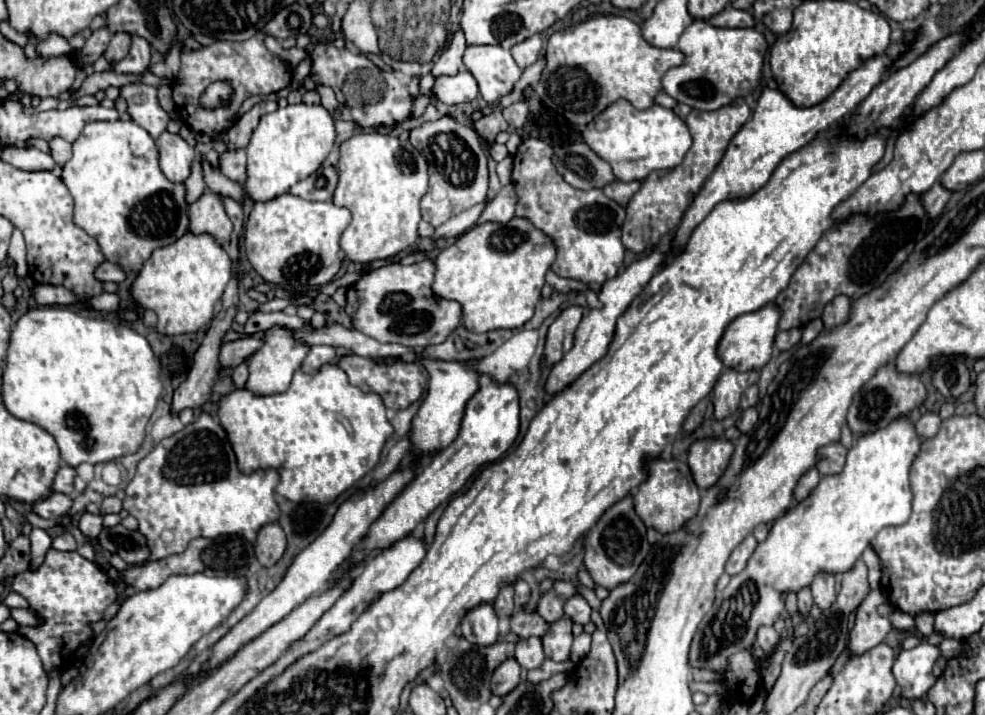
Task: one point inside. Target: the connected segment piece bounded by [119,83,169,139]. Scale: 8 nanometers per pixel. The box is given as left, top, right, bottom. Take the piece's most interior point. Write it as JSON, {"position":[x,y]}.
{"position":[142,104]}

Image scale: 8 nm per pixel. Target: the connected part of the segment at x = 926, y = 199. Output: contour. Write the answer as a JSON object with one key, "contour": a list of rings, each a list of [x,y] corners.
{"contour":[[[935,183],[935,187],[931,187],[931,191],[927,191],[923,195],[923,207],[927,211],[927,217],[929,219],[939,217],[943,213],[943,209],[945,209],[949,197],[951,197],[951,191],[943,189],[941,183]]]}

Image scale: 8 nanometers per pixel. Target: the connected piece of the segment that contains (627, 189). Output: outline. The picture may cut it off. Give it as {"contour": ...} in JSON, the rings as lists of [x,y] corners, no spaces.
{"contour":[[[613,181],[609,183],[607,187],[603,187],[603,193],[609,197],[609,199],[615,199],[621,207],[625,207],[629,203],[629,199],[639,191],[641,183],[639,181],[631,181],[631,183],[625,183],[625,181]]]}

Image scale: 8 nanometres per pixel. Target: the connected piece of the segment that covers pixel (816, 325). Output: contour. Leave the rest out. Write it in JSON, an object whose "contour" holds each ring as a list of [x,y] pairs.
{"contour":[[[817,318],[805,324],[802,331],[800,344],[807,345],[813,341],[824,330],[824,324],[821,318]]]}

